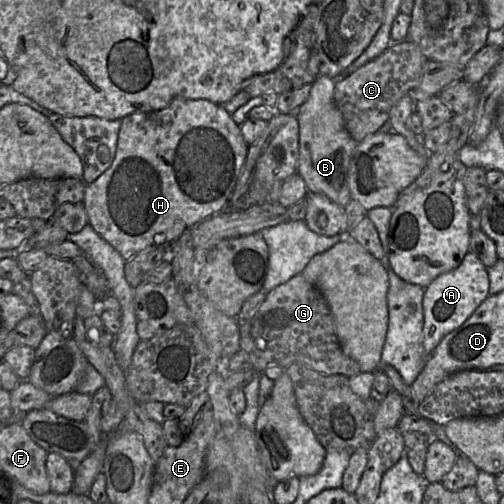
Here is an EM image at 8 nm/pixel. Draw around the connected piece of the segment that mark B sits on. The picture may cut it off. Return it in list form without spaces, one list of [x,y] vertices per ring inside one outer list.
[[[328,76],[317,77],[312,83],[307,100],[293,113],[299,123],[299,153],[296,174],[303,178],[309,193],[323,194],[340,206],[346,207],[352,199],[347,174],[351,156],[358,142],[348,132],[343,116],[334,102],[335,81],[336,79]]]

